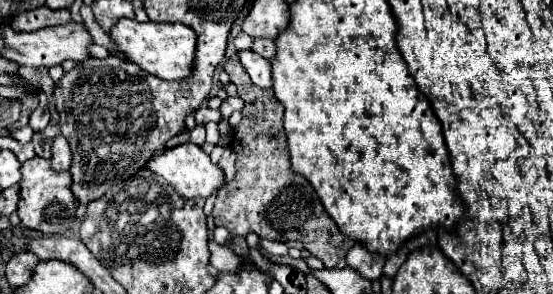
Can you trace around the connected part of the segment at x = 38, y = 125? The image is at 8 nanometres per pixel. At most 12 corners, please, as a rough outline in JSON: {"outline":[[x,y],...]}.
{"outline":[[45,101],[31,113],[29,127],[43,131],[49,125],[49,107]]}

